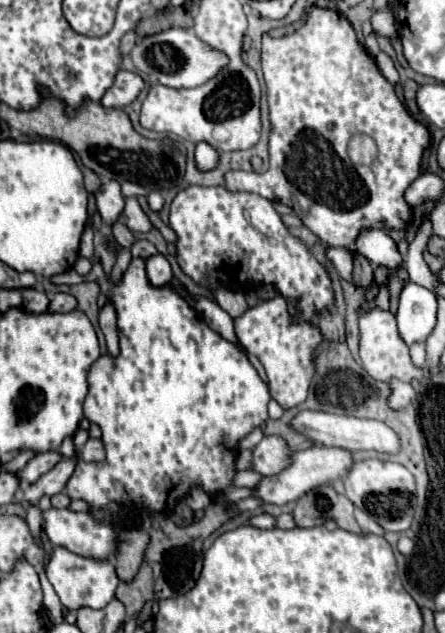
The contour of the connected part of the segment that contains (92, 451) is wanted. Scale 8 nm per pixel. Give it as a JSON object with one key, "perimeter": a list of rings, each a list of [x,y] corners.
{"perimeter":[[[89,438],[87,442],[85,442],[85,446],[83,446],[83,450],[81,450],[81,458],[87,462],[97,462],[97,460],[105,460],[103,458],[105,456],[105,450],[103,450],[103,446],[101,446],[101,440],[97,440],[97,438]]]}

